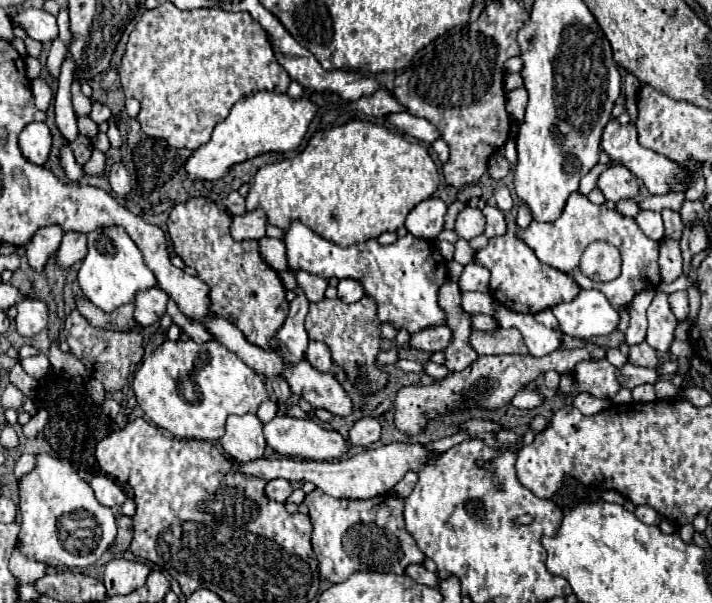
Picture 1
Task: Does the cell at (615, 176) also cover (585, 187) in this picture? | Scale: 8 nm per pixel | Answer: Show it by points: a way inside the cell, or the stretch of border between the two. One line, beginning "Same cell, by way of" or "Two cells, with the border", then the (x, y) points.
Two cells, with the border (597, 186), (601, 173), (603, 173), (603, 171), (606, 171), (609, 167), (612, 167), (616, 164)

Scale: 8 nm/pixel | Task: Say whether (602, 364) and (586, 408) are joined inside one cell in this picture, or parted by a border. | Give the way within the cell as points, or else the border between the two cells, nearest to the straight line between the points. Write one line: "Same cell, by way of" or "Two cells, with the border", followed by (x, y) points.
Two cells, with the border (572, 395), (585, 392), (590, 393), (591, 395), (598, 397), (599, 399), (611, 400)

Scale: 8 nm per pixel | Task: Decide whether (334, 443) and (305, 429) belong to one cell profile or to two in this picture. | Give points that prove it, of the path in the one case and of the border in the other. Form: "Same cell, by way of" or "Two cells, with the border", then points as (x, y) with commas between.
Same cell, by way of (320, 438)

